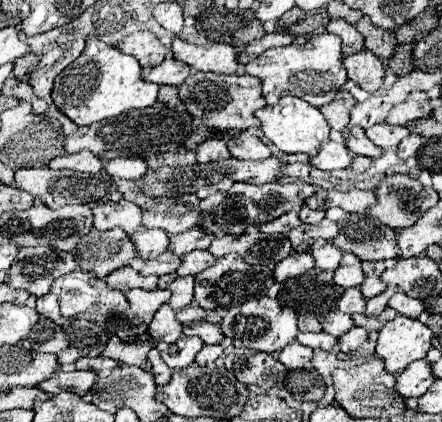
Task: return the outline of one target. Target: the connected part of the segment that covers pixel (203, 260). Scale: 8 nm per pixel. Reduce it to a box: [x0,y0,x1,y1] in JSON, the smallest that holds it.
[176,250,216,276]

